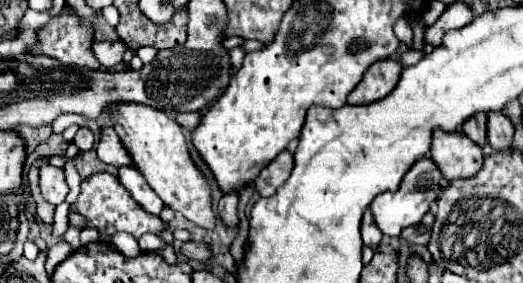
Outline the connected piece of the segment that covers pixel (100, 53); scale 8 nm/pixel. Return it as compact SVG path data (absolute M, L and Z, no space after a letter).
M100 41L100 43L94 43L94 47L92 47L94 57L100 61L102 67L114 67L114 65L122 63L124 49L126 49L126 45L122 41L116 41L116 43Z

